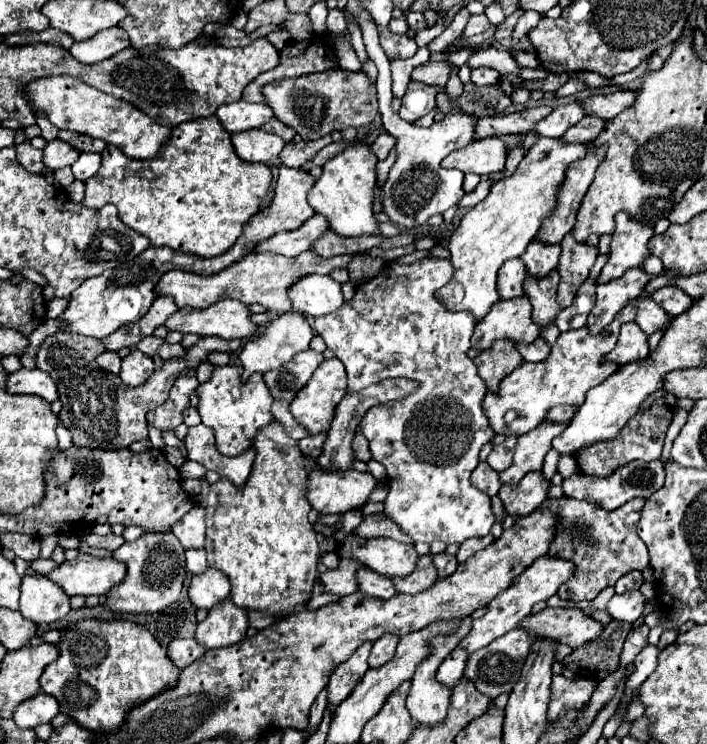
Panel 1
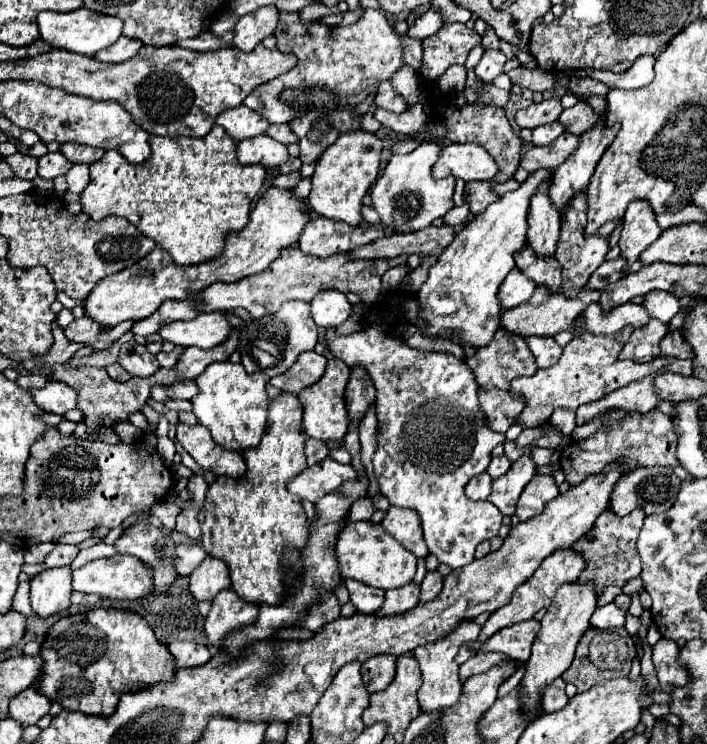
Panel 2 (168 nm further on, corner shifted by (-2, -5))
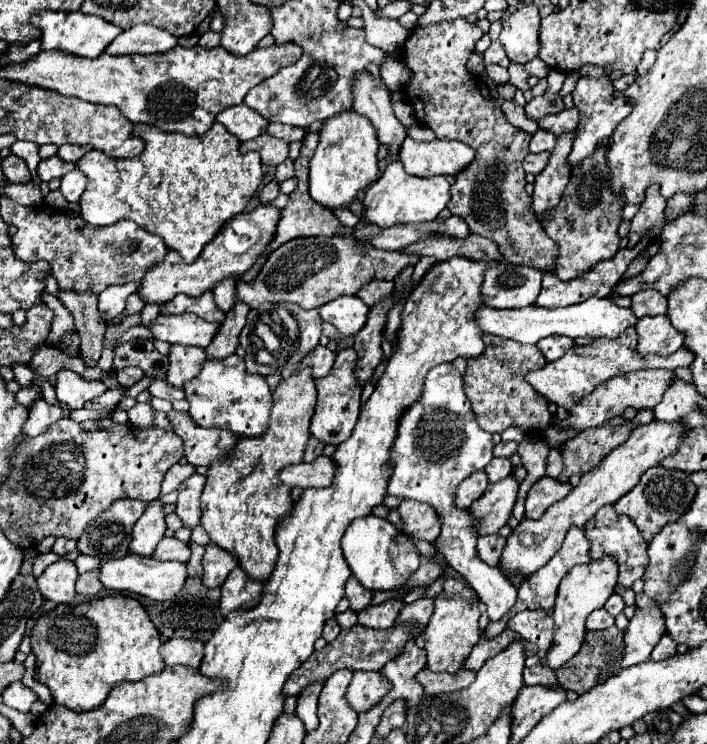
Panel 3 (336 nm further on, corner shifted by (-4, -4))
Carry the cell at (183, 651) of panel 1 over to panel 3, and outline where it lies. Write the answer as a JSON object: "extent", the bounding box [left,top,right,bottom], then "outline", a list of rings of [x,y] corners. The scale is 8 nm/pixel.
{"extent":[160,637,204,669],"outline":[[[174,637],[162,643],[160,653],[166,665],[188,665],[188,667],[198,669],[204,657],[204,645],[200,641]]]}

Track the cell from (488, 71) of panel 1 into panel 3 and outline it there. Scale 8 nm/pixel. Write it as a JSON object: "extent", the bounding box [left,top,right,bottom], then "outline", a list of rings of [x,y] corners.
{"extent":[484,41,506,65],"outline":[[[492,41],[492,45],[490,45],[490,47],[484,51],[484,63],[486,63],[486,65],[500,63],[504,57],[506,57],[504,47],[502,47],[498,41]]]}

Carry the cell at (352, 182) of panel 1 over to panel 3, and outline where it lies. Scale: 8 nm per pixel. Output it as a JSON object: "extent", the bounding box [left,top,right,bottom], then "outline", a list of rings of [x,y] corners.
{"extent":[310,109,378,209],"outline":[[[350,109],[322,123],[318,131],[318,147],[310,159],[310,195],[328,209],[348,207],[356,193],[378,179],[378,137],[374,125],[360,113]]]}

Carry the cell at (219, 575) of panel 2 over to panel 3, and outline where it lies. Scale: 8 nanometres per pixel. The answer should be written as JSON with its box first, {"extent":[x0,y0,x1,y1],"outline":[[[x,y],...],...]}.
{"extent":[202,543,238,587],"outline":[[[210,543],[206,545],[206,553],[202,557],[202,567],[204,567],[204,585],[206,587],[220,587],[222,581],[228,577],[230,571],[234,571],[238,567],[238,559],[220,549],[218,545]]]}

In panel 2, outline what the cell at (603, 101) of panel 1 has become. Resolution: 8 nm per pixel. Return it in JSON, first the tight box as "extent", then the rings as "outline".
{"extent":[560,100,608,134],"outline":[[[578,100],[576,106],[566,108],[560,114],[560,122],[564,124],[564,128],[568,132],[572,132],[572,134],[584,134],[586,130],[594,128],[600,120],[604,120],[606,114],[608,114],[608,110],[604,110],[604,114],[598,114],[598,112],[594,112],[594,108],[588,102]]]}

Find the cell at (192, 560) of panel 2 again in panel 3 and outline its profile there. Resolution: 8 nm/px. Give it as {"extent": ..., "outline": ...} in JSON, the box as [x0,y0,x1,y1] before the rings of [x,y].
{"extent":[152,537,190,563],"outline":[[[164,537],[160,541],[160,545],[156,547],[156,551],[154,551],[152,557],[158,557],[160,561],[188,563],[188,559],[190,559],[190,547],[188,547],[188,543],[178,541],[176,537]]]}

